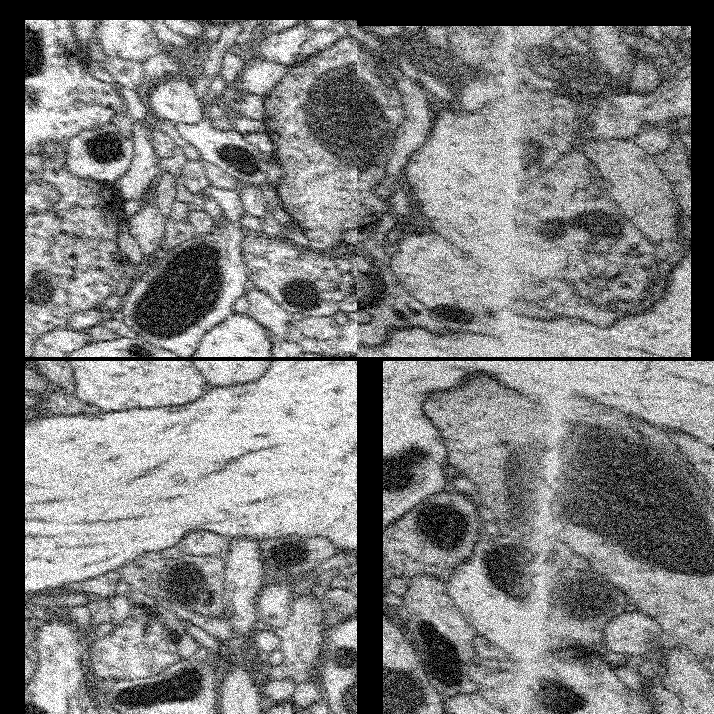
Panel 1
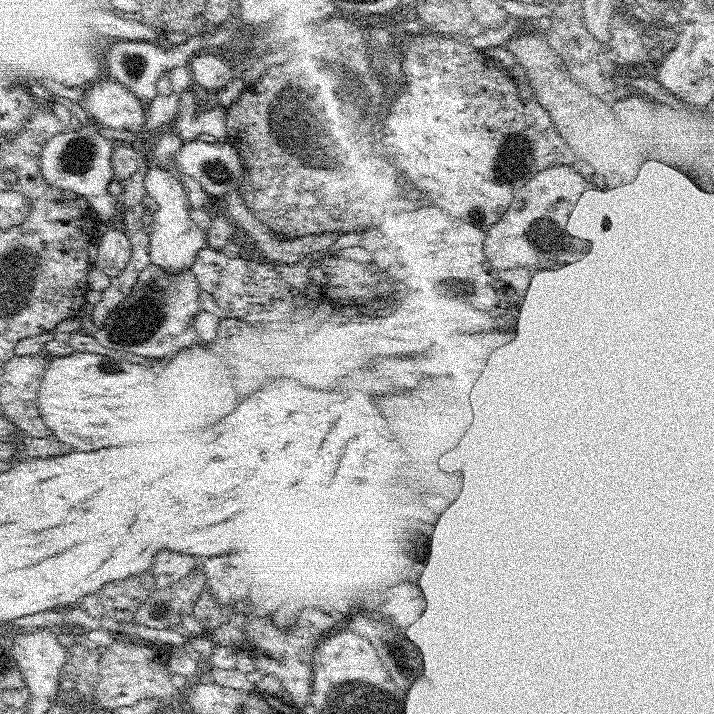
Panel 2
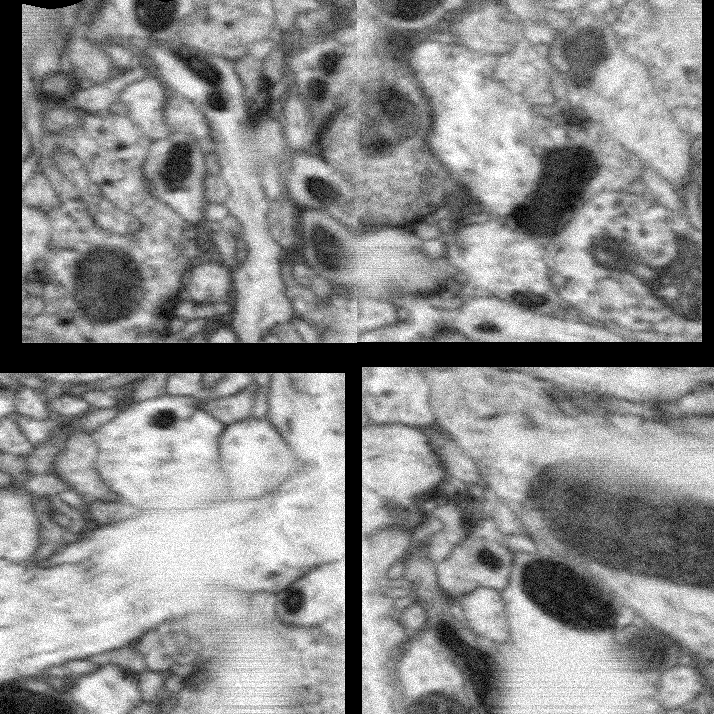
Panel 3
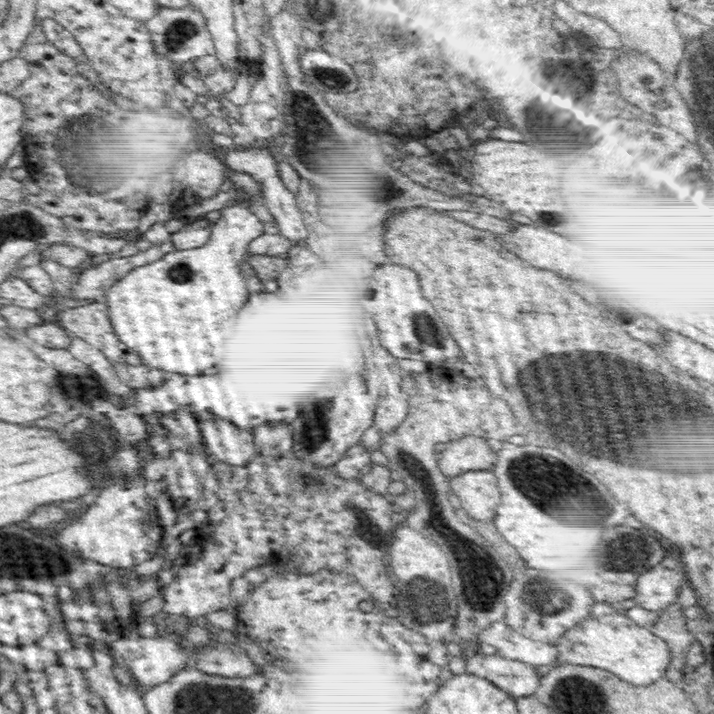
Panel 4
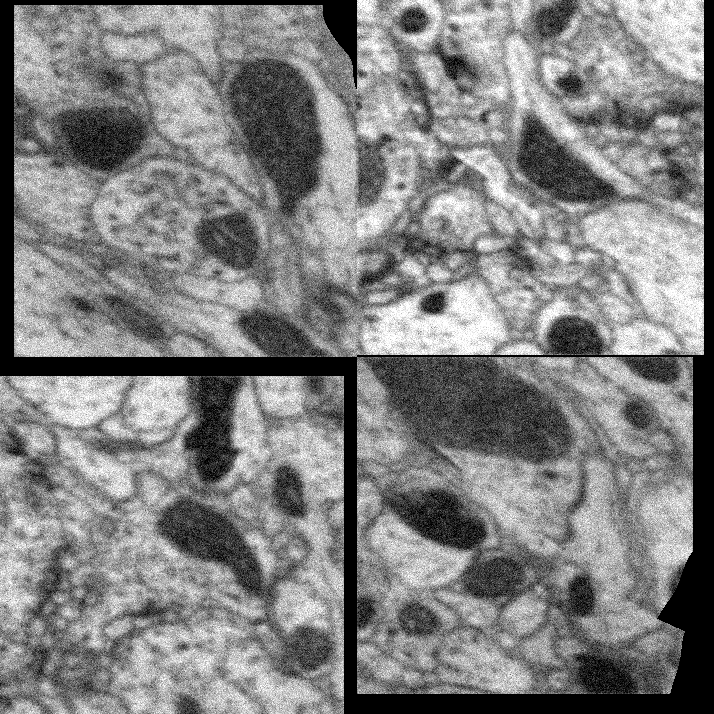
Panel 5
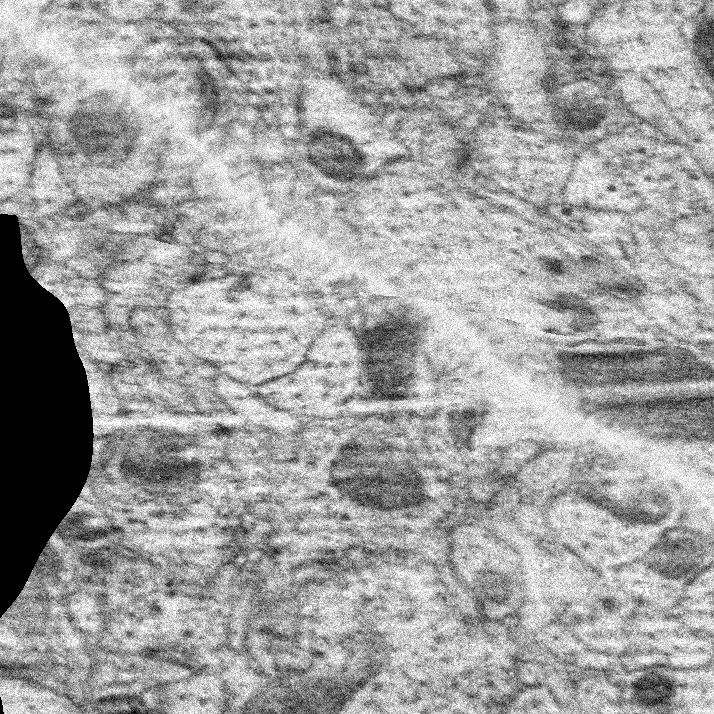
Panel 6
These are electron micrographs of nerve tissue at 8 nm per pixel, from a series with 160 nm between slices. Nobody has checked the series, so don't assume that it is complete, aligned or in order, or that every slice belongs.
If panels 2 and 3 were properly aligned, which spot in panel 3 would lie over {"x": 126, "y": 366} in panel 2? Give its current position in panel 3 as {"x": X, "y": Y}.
{"x": 184, "y": 421}

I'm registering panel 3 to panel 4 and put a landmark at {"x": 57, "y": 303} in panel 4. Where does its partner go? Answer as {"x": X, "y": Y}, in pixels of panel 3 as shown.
{"x": 43, "y": 451}

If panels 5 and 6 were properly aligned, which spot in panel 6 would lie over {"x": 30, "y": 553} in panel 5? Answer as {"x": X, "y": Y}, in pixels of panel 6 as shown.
{"x": 210, "y": 515}

